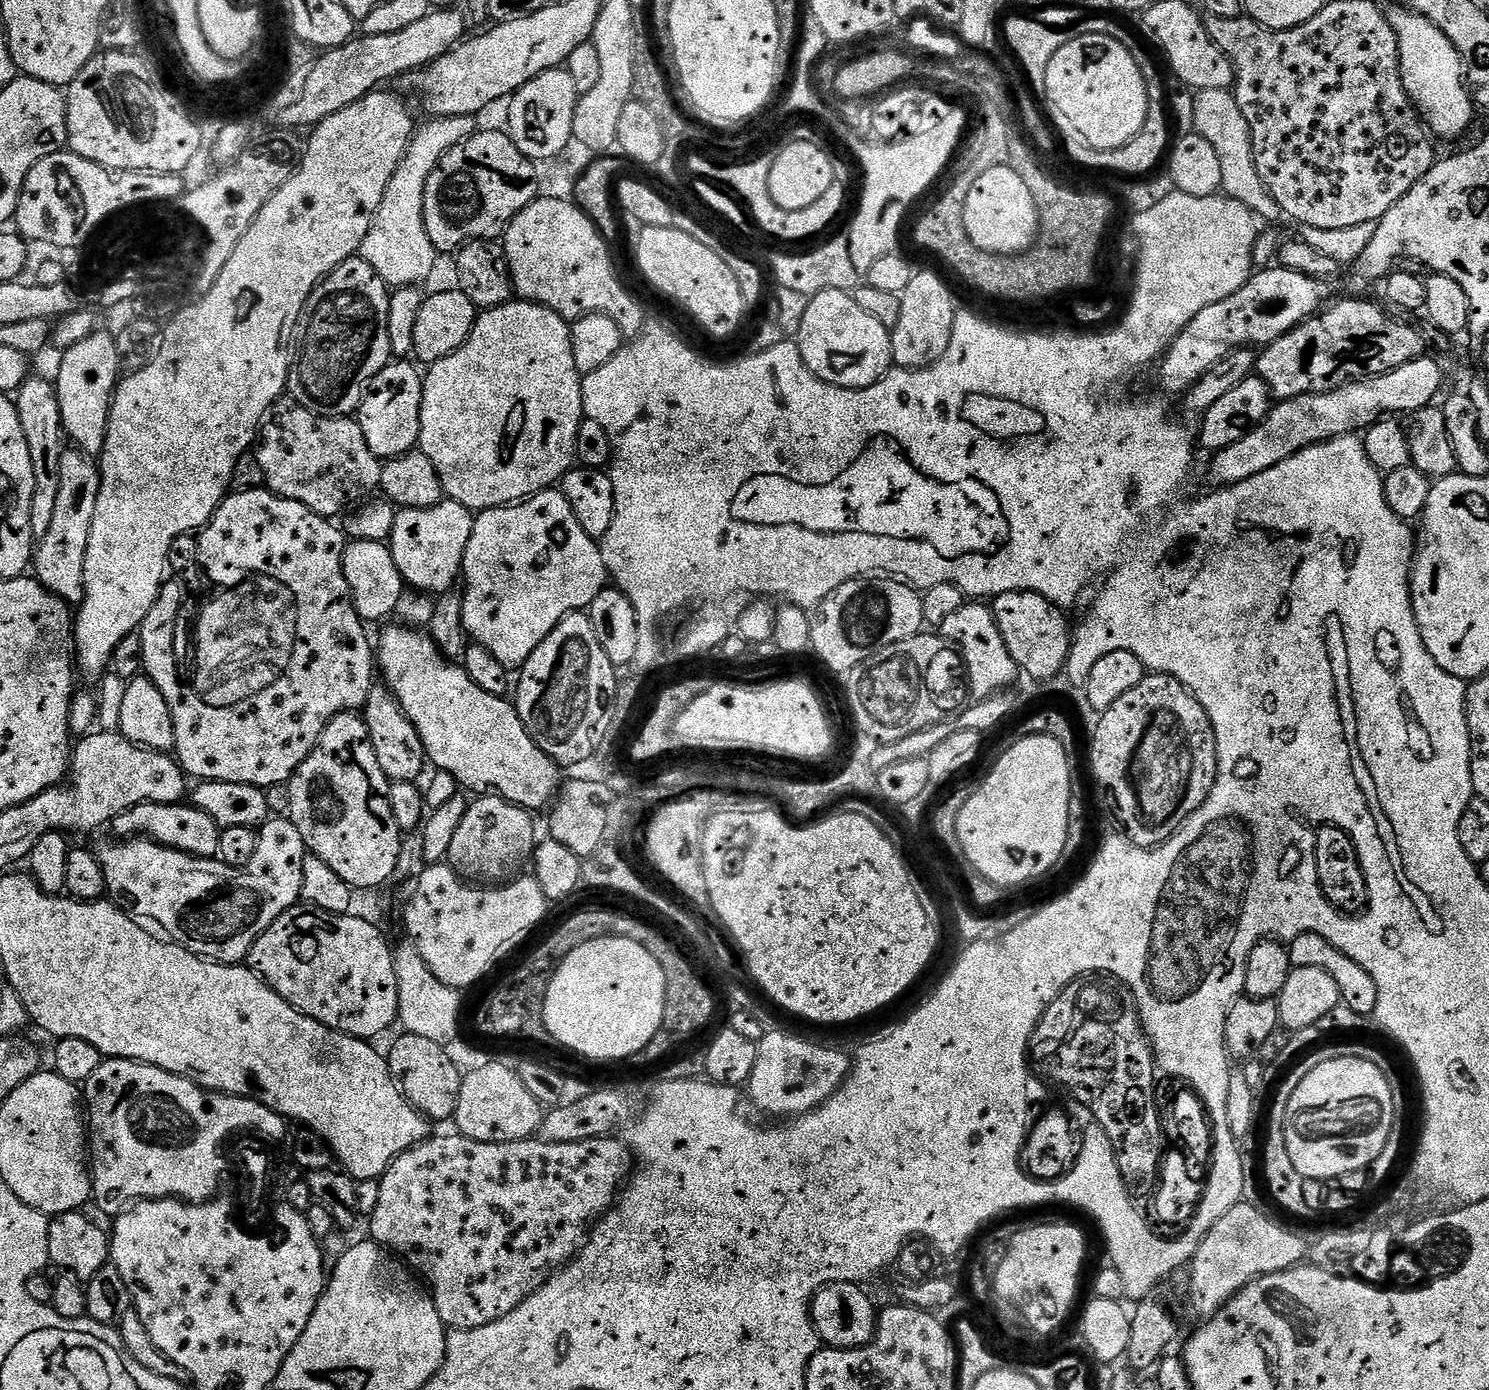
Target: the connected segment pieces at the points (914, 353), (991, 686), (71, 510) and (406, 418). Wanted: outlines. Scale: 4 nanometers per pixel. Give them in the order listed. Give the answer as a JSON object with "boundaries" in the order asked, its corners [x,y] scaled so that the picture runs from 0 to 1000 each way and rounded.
{"boundaries":[[[[613,195],[611,206],[604,211],[606,227],[603,235],[598,236],[599,261],[602,265],[623,265],[632,259],[638,249],[641,229],[643,224],[642,216],[637,204],[629,196]]],[[[648,433],[630,452],[634,460],[641,464],[647,474],[650,497],[655,504],[662,504],[680,494],[679,492],[684,487],[684,481],[681,473],[678,473],[678,468],[676,468],[676,462],[673,462],[673,453],[670,453],[670,447],[663,434]]],[[[44,324],[42,327],[42,347],[39,350],[36,373],[31,387],[23,394],[23,414],[31,425],[42,430],[46,436],[53,436],[56,432],[58,396],[60,393],[60,378],[63,376],[63,364],[66,364],[66,352],[65,333],[53,324]]],[[[269,258],[262,260],[250,273],[240,294],[243,312],[246,312],[246,321],[255,330],[260,332],[266,328],[272,328],[282,318],[282,301],[283,301],[283,283],[285,271],[280,263]]]]}

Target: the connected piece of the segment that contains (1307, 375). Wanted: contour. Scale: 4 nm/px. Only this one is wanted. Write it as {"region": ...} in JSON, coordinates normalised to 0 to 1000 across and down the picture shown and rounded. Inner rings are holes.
{"region":[[[900,216],[894,219],[846,254],[843,270],[849,273],[858,288],[880,282],[893,282],[909,273],[927,271],[957,255],[956,240],[931,227],[925,219],[916,216]]]}

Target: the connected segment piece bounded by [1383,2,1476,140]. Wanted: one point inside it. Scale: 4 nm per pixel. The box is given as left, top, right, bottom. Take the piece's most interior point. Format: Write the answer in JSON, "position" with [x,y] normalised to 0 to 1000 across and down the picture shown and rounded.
{"position":[961,49]}

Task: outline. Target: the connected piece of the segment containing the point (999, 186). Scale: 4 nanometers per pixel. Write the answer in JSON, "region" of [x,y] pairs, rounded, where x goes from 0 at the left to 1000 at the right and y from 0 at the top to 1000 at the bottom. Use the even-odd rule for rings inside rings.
{"region":[[[682,120],[662,122],[651,134],[648,145],[648,164],[654,177],[668,184],[687,183],[696,175],[697,159],[694,137],[690,135]]]}

